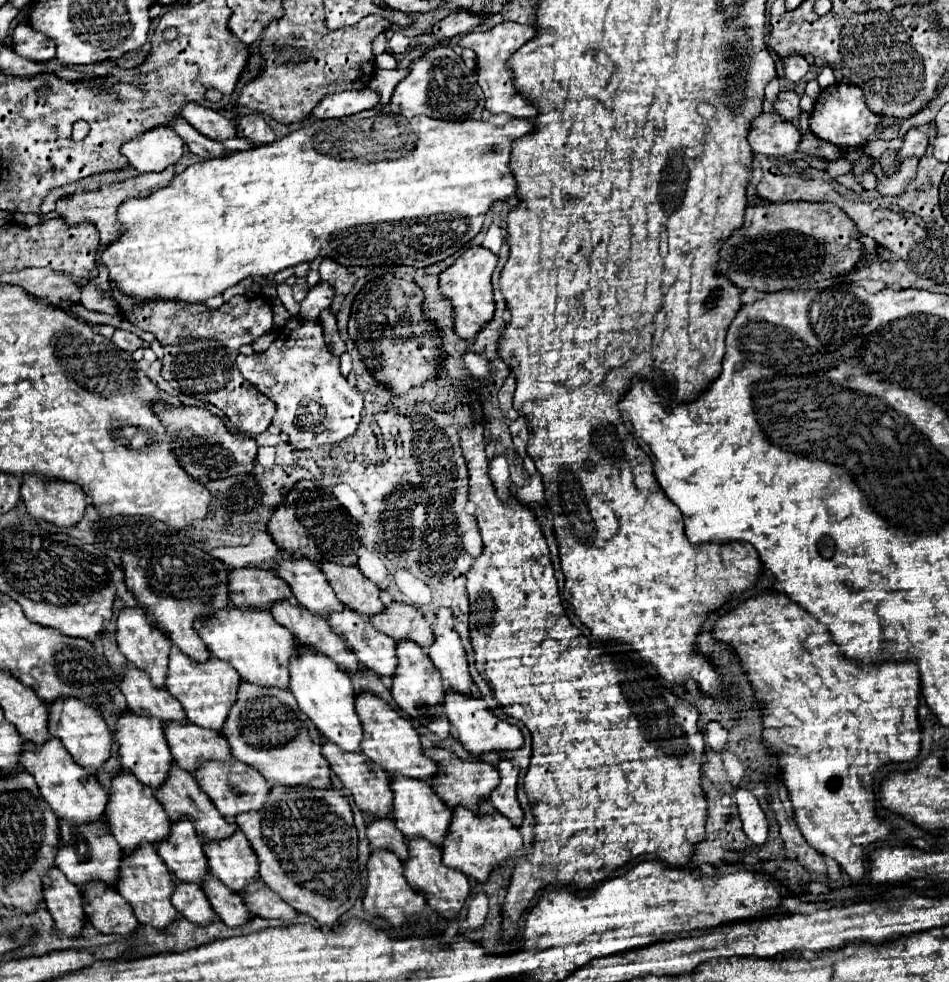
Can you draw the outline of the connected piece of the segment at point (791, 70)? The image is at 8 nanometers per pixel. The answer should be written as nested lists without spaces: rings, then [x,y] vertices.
[[[788,54],[786,58],[782,58],[782,62],[784,62],[784,76],[792,82],[800,82],[810,70],[810,64],[800,54]]]

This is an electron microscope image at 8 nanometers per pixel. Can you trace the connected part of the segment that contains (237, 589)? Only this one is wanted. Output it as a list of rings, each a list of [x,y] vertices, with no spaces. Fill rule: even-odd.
[[[240,568],[230,570],[228,574],[228,594],[234,606],[238,608],[270,608],[278,600],[286,600],[292,596],[288,584],[274,572],[274,570],[260,570],[260,568]]]

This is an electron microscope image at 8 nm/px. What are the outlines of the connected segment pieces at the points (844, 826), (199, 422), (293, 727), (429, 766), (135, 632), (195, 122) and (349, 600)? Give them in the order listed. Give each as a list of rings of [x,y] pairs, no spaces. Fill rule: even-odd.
[[[760,592],[752,598],[748,598],[746,602],[742,602],[738,608],[730,610],[728,614],[724,614],[722,618],[718,618],[712,626],[712,636],[714,640],[728,644],[736,656],[740,658],[740,666],[744,670],[744,674],[748,676],[752,690],[754,690],[754,698],[762,710],[762,742],[766,744],[768,750],[772,750],[772,754],[778,756],[778,766],[784,778],[784,784],[788,788],[788,798],[792,802],[792,810],[794,810],[794,820],[796,826],[800,828],[802,836],[806,838],[806,842],[816,848],[820,854],[826,854],[830,858],[834,858],[842,870],[854,880],[862,880],[864,876],[864,848],[870,846],[872,842],[886,838],[890,834],[890,824],[882,822],[876,816],[874,810],[874,792],[872,792],[872,778],[874,774],[880,770],[880,766],[886,762],[906,762],[912,760],[914,756],[918,756],[920,750],[920,724],[918,724],[918,696],[920,696],[920,680],[918,680],[918,668],[916,662],[912,660],[902,660],[902,662],[884,662],[884,664],[860,664],[854,660],[848,660],[846,656],[842,656],[842,652],[838,650],[838,646],[834,644],[834,640],[828,636],[828,630],[814,620],[804,608],[800,608],[798,604],[790,602],[790,598],[786,594],[778,594],[778,592]]]
[[[158,400],[152,404],[152,410],[164,424],[168,436],[174,436],[172,452],[178,458],[180,466],[186,474],[194,476],[196,480],[214,480],[214,478],[228,478],[234,474],[250,472],[256,462],[256,440],[250,436],[232,434],[222,418],[214,416],[206,408],[198,406],[172,406],[166,400]]]
[[[240,680],[236,702],[228,712],[220,734],[228,740],[232,756],[256,768],[268,784],[304,784],[306,788],[332,786],[330,766],[320,752],[324,736],[312,720],[300,712],[296,698],[288,688],[256,686]]]
[[[360,692],[356,696],[356,714],[362,722],[364,738],[360,742],[360,750],[376,764],[380,764],[390,776],[402,774],[408,778],[430,780],[436,774],[436,764],[422,752],[420,736],[414,730],[408,718],[402,718],[390,704],[380,700],[370,692]]]
[[[124,606],[120,610],[118,620],[116,620],[116,642],[118,642],[120,652],[126,656],[126,660],[132,662],[136,668],[144,670],[150,676],[154,686],[164,686],[166,668],[168,668],[168,652],[170,652],[172,642],[160,628],[150,624],[146,612],[140,606],[134,606],[134,608]]]
[[[186,104],[182,108],[182,116],[188,124],[192,124],[200,134],[204,134],[210,140],[224,142],[228,138],[236,138],[236,124],[228,118],[224,118],[220,112],[214,112],[210,108],[198,106],[198,104]]]
[[[322,560],[322,572],[332,584],[338,600],[360,614],[372,616],[384,610],[380,600],[380,590],[374,582],[370,582],[356,566],[340,566],[336,562]]]

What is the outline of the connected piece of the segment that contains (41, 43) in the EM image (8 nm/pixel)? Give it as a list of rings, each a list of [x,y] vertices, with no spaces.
[[[20,22],[12,32],[14,48],[20,56],[28,56],[32,60],[44,62],[56,58],[56,44],[42,32],[34,32],[28,22]]]

